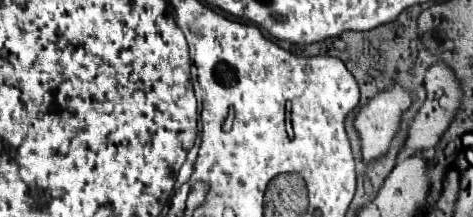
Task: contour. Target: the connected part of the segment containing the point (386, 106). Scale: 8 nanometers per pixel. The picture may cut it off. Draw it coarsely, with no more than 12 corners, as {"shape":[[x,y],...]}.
{"shape":[[394,86],[354,118],[366,162],[386,154],[412,94]]}

